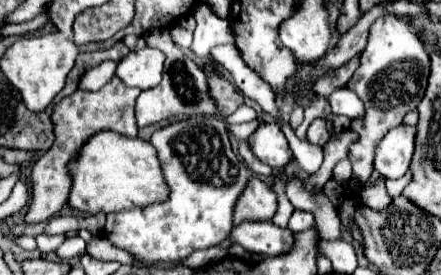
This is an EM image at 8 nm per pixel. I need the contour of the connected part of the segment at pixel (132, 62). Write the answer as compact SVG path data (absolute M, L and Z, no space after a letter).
M145 47L141 51L131 51L125 59L119 61L117 77L129 87L151 89L161 83L163 63L165 55L157 49Z

